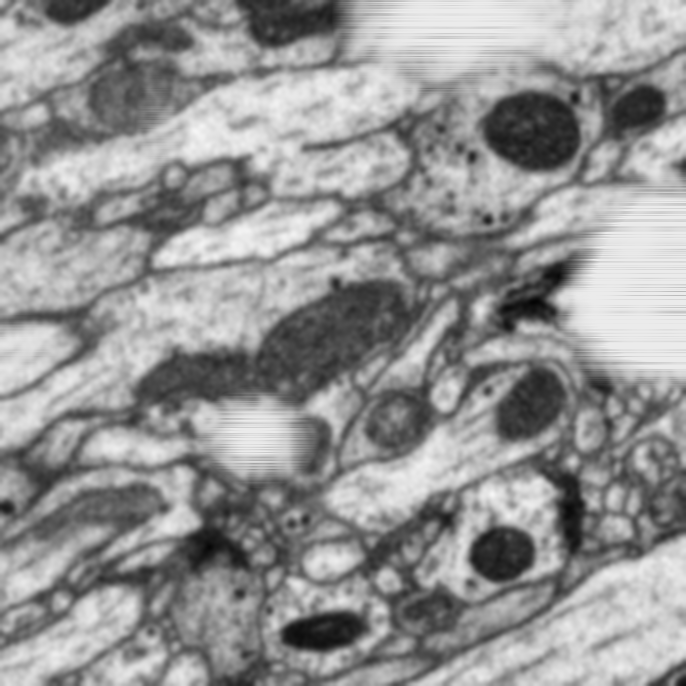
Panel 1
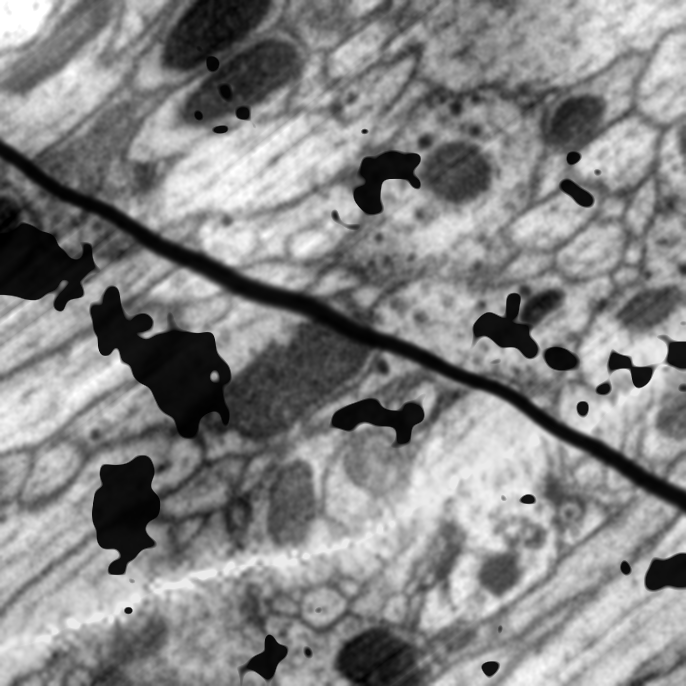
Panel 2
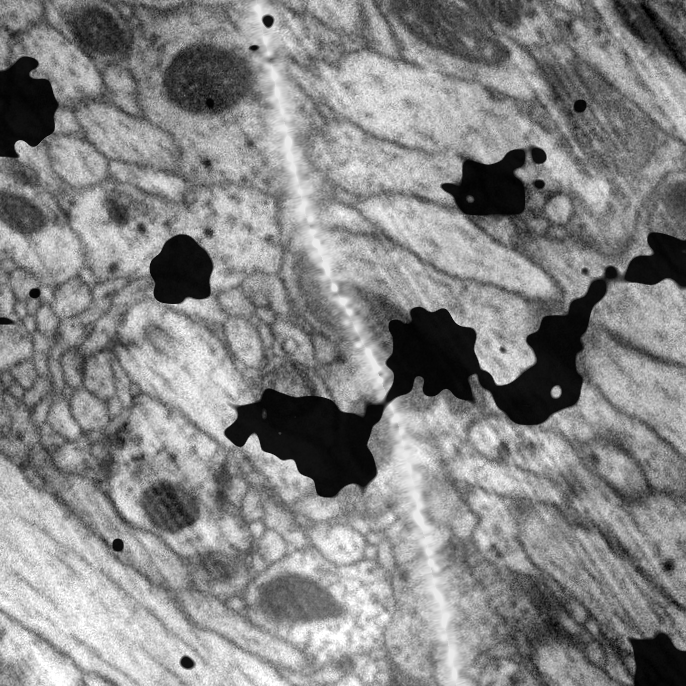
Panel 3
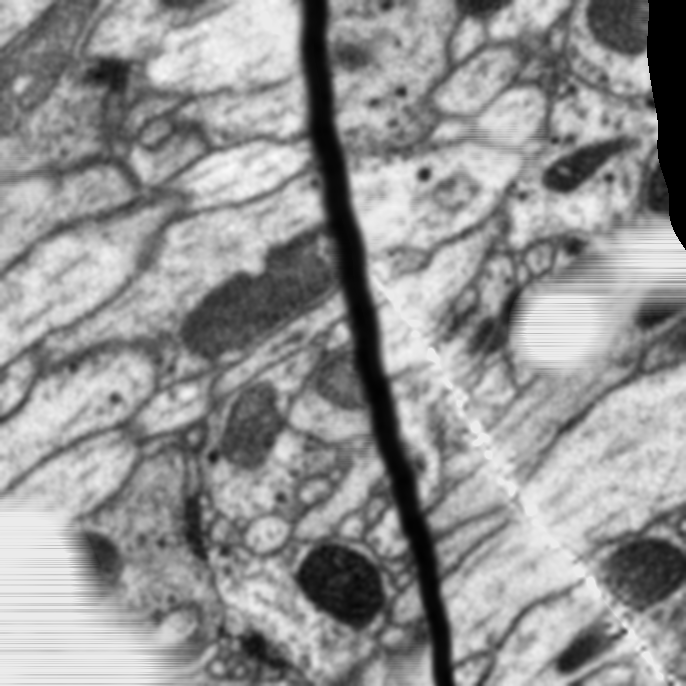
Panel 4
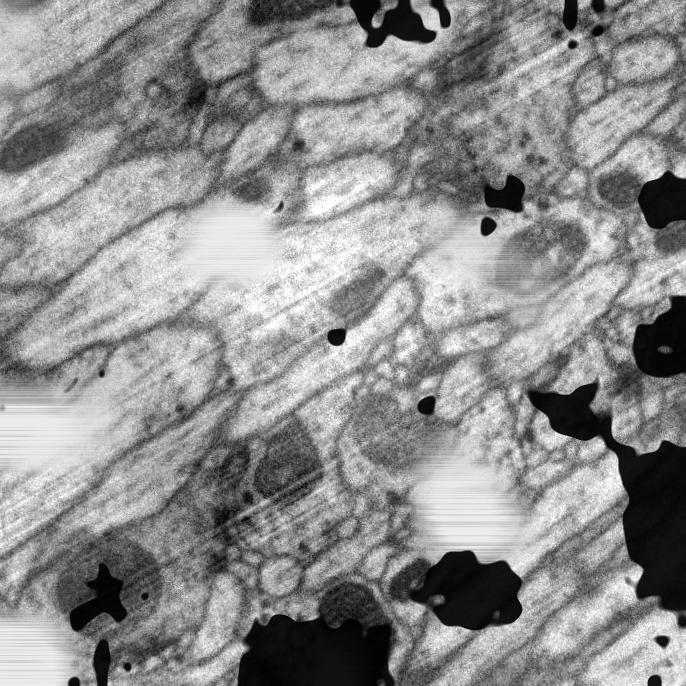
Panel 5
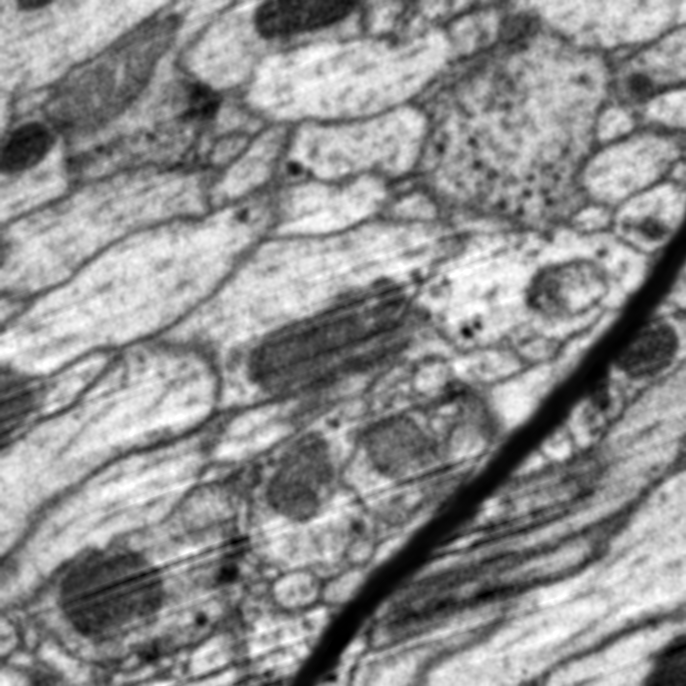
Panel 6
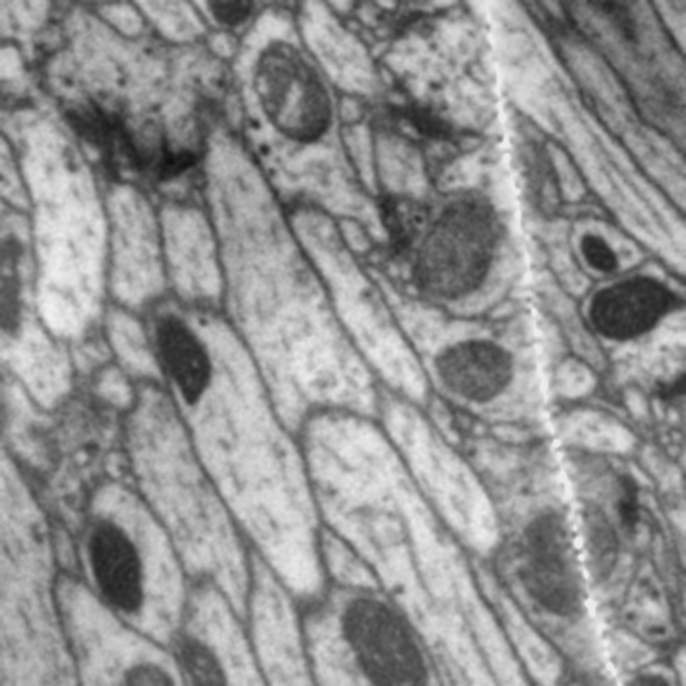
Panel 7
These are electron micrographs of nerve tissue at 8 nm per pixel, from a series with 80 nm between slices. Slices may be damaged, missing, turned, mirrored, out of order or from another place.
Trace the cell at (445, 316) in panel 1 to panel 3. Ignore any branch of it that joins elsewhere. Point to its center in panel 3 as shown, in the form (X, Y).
(291, 343)

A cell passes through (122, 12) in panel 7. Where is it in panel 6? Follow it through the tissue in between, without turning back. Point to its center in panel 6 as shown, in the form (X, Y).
(616, 121)

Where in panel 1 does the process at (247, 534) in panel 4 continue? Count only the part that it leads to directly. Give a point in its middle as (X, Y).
(323, 563)

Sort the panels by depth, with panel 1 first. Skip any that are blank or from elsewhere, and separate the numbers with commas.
1, 3, 2, 4, 6, 5, 7

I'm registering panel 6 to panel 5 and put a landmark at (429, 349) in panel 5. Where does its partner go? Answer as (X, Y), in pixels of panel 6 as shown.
(451, 374)

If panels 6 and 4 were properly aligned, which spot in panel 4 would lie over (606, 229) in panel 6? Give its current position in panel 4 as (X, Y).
(478, 133)

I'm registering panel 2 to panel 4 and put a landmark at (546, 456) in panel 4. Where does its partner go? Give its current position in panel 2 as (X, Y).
(670, 540)

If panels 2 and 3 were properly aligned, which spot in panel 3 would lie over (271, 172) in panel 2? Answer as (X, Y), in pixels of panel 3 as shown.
(393, 105)

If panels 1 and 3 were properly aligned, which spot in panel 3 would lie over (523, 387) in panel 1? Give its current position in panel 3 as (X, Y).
(174, 334)

